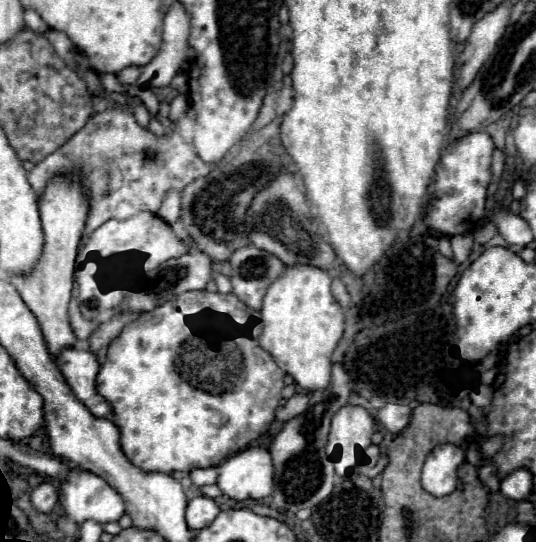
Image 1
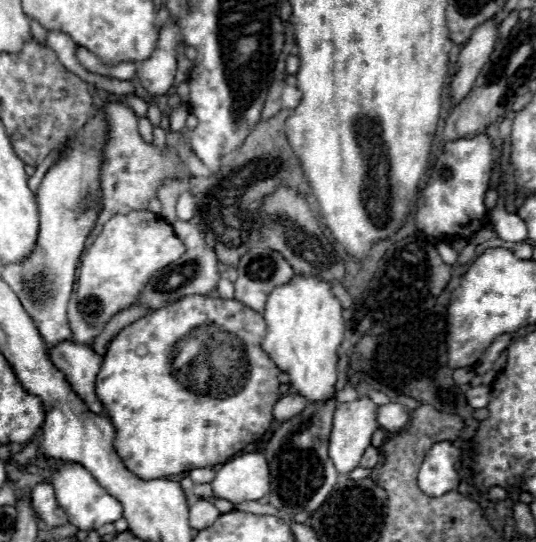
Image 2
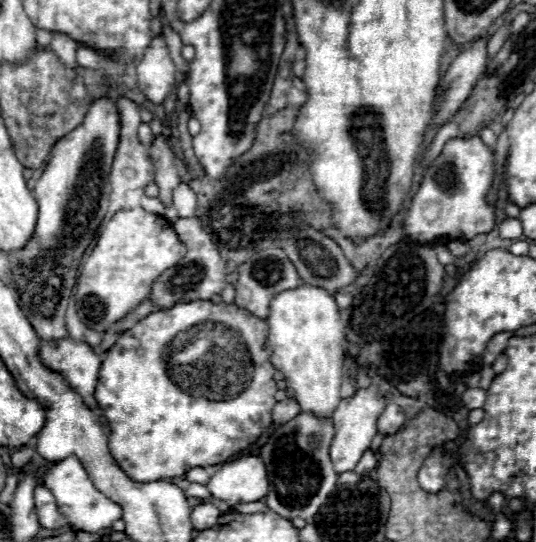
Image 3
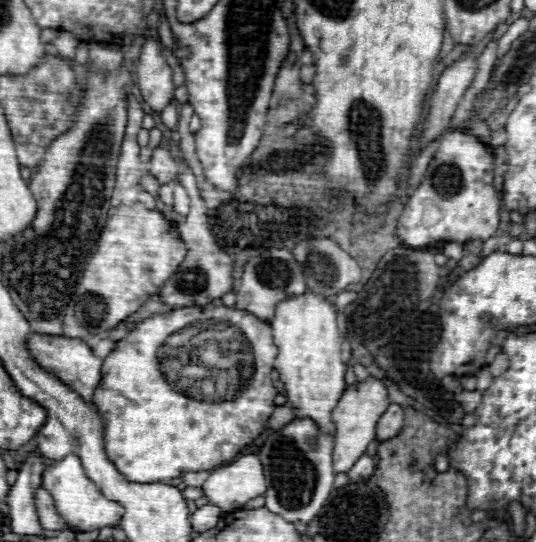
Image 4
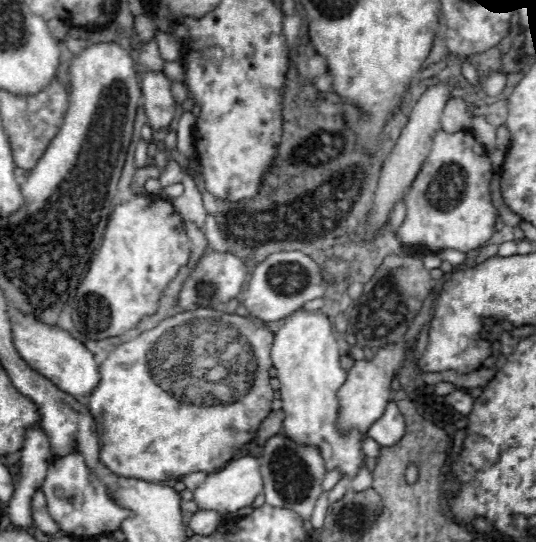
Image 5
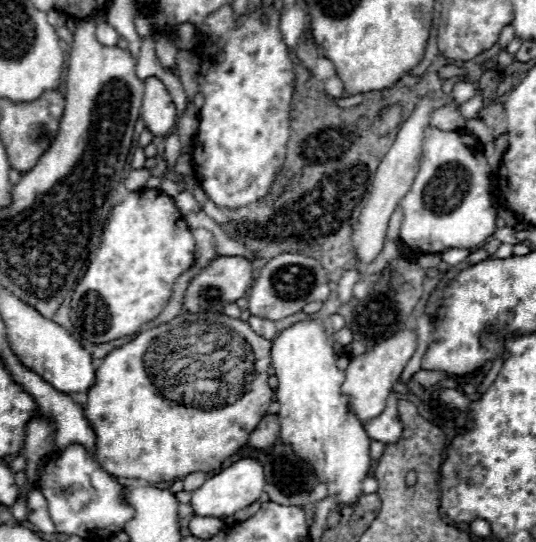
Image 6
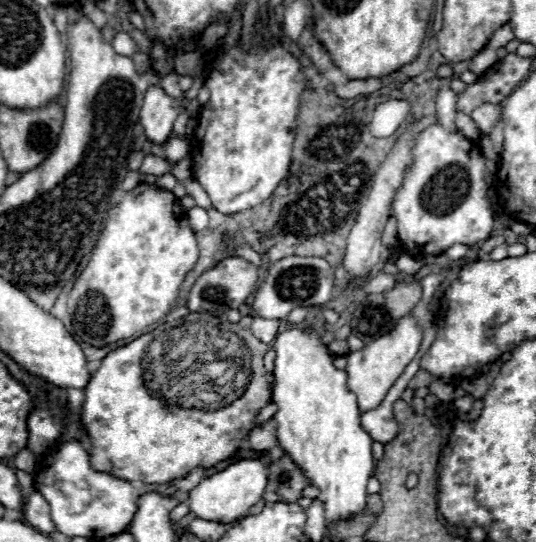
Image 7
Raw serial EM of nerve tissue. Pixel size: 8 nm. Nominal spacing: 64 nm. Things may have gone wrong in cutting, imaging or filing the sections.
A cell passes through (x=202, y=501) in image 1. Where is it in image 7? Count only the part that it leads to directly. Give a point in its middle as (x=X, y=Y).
(x=208, y=532)

